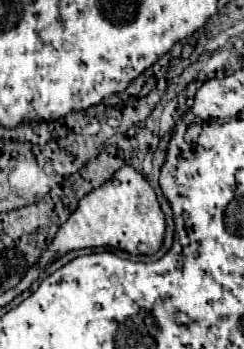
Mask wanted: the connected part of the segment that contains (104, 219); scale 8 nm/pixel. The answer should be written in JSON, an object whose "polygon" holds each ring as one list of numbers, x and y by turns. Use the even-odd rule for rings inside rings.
{"polygon":[[123,166,109,182,79,202,79,208,59,228,53,244,47,248,47,254,65,254,71,250,95,246,111,246,135,256,155,254,163,244,165,228,165,214,159,206,155,190,141,172,137,172,133,166]]}

